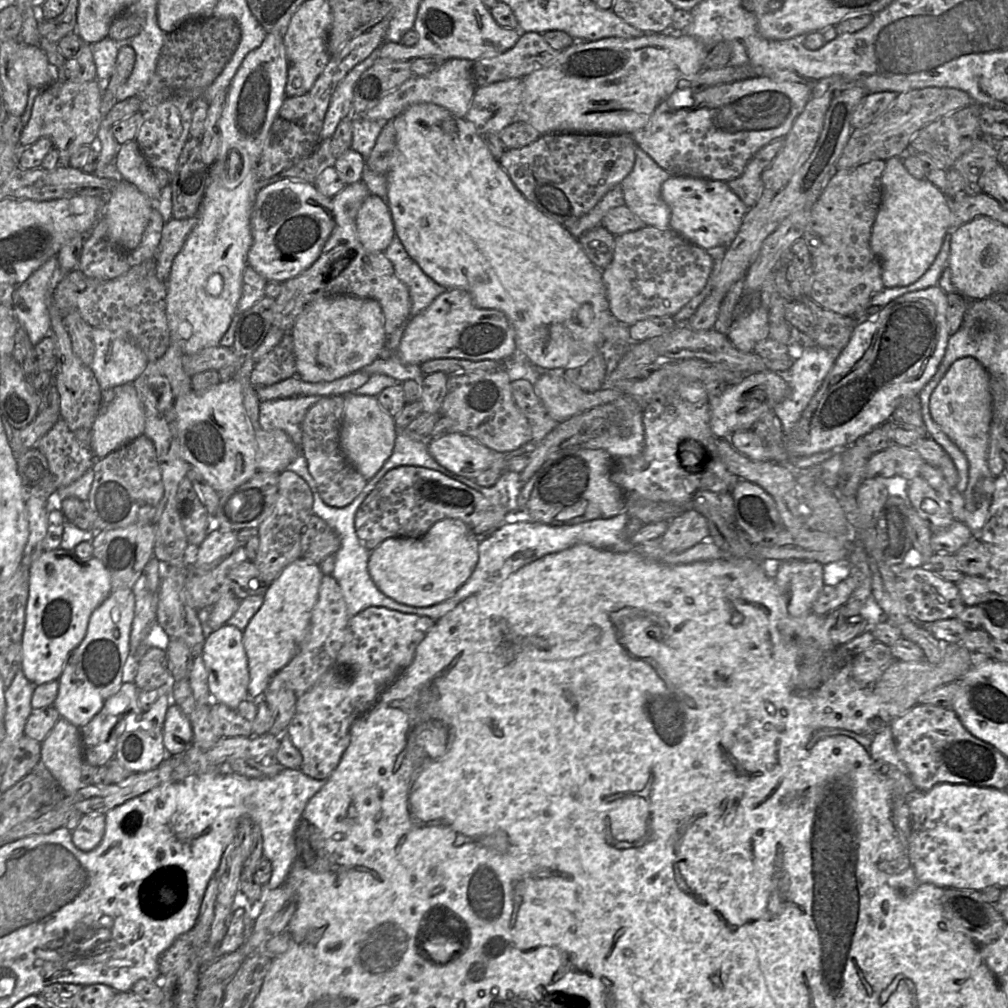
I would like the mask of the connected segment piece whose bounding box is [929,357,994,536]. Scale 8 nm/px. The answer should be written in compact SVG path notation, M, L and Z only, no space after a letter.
M963 357L951 364L930 396L932 419L959 447L968 461L968 483L963 492L964 524L974 536L984 526L994 492L994 477L988 469L989 430L992 420L992 396L988 371L972 357Z

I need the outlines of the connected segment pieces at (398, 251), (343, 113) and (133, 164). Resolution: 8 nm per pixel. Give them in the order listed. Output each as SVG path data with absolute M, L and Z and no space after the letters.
M398 237L393 238L384 253L392 263L398 279L409 290L410 316L408 320L418 315L436 297L447 290L423 272L419 265L408 255Z
M381 46L376 48L365 60L350 70L333 92L326 111L321 131L321 140L331 139L340 121L352 116L352 101L354 87L367 69L379 57Z
M135 140L120 145L114 163L122 180L134 185L153 203L159 200L161 188Z

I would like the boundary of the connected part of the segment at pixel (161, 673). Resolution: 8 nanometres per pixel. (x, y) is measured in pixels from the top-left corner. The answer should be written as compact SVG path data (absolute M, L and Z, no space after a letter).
M149 648L139 659L133 683L141 690L160 689L171 681L166 650Z

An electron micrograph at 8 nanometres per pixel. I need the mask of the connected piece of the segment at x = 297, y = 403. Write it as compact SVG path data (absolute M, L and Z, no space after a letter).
M297 396L263 401L260 403L258 419L262 429L281 429L289 435L297 447L297 457L287 469L290 470L299 465L297 474L308 481L315 492L318 492L316 482L308 470L304 454L300 455L300 452L303 452L302 422L308 409L322 397Z

